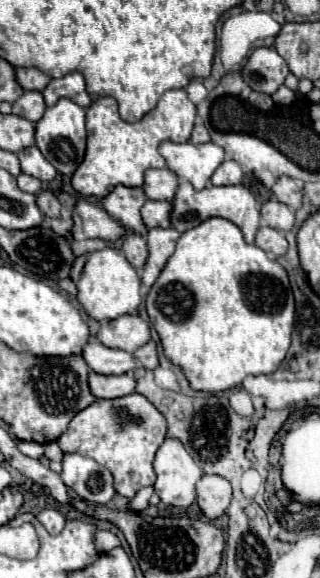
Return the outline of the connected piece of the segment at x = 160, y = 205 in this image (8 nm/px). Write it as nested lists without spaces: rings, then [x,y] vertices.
[[[145,201],[141,207],[141,217],[143,217],[145,227],[147,229],[171,227],[169,211],[171,211],[171,203],[167,201]]]

